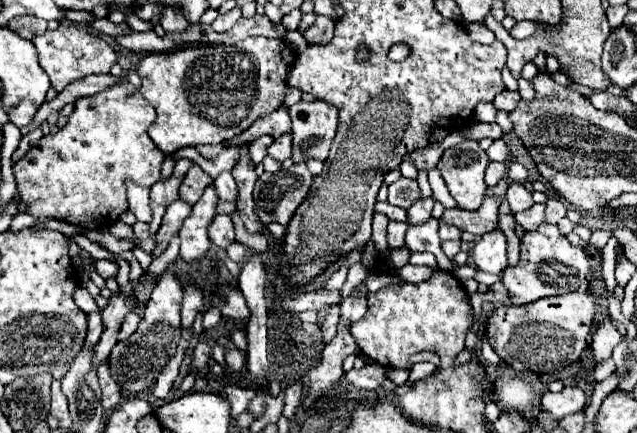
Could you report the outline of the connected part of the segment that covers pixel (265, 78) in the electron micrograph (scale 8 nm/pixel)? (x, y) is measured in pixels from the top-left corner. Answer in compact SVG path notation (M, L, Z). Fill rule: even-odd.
M247 38L239 44L225 46L199 46L175 52L149 54L139 60L137 74L141 78L141 96L157 110L157 120L149 128L149 136L163 154L173 154L183 146L195 144L221 144L243 130L247 130L257 118L271 114L283 104L287 90L287 76L297 58L297 52L277 38Z

